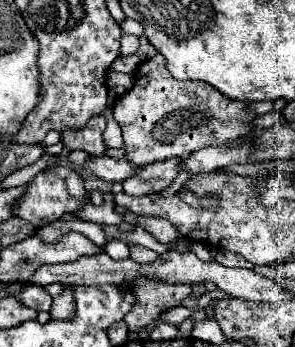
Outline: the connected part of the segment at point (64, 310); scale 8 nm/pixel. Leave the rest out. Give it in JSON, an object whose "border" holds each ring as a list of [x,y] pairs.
{"border":[[[67,286],[63,294],[53,298],[51,320],[73,320],[73,312],[75,312],[75,300],[73,300],[71,288]]]}

